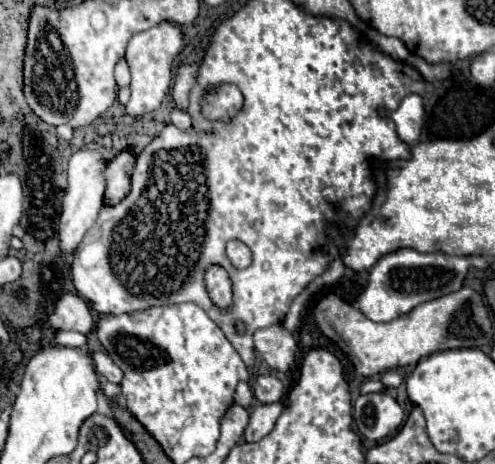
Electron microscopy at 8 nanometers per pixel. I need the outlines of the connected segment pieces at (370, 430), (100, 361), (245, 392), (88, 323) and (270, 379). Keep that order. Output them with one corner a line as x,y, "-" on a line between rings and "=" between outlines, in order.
384,392
360,396
354,402
352,416
354,416
358,434
372,442
394,436
402,424
402,418
404,418
398,402
=
94,352
92,360
94,360
94,366
96,366
96,372
102,378
106,378
108,382
118,384
122,380
122,370
110,360
110,356
106,352
=
240,382
240,384
236,386
234,402
240,404
240,406
244,406
244,408
250,408
250,404
252,404
252,390
250,390
250,386
248,386
246,382
=
64,294
48,316
48,324
56,326
58,330
76,330
88,334
94,328
94,316
84,298
78,294
=
258,376
252,390
254,396
264,404
280,402
284,398
284,384
276,376

